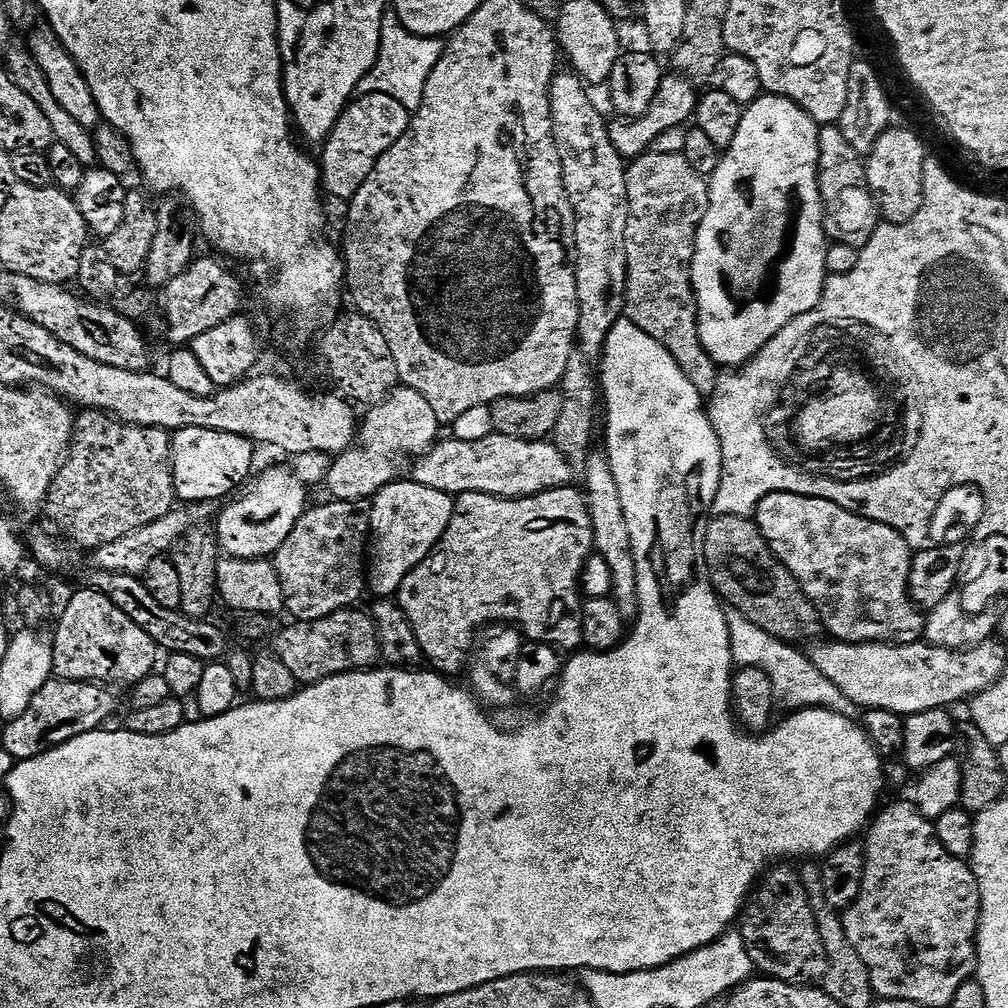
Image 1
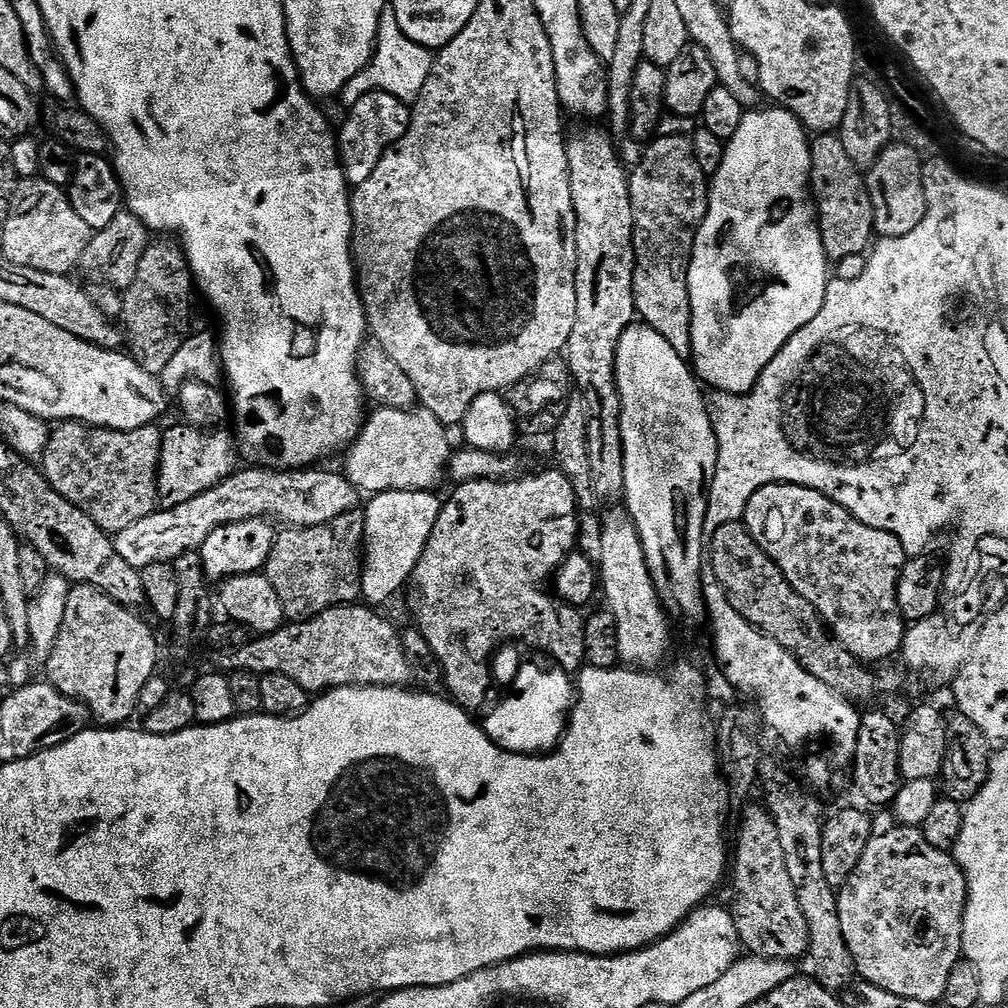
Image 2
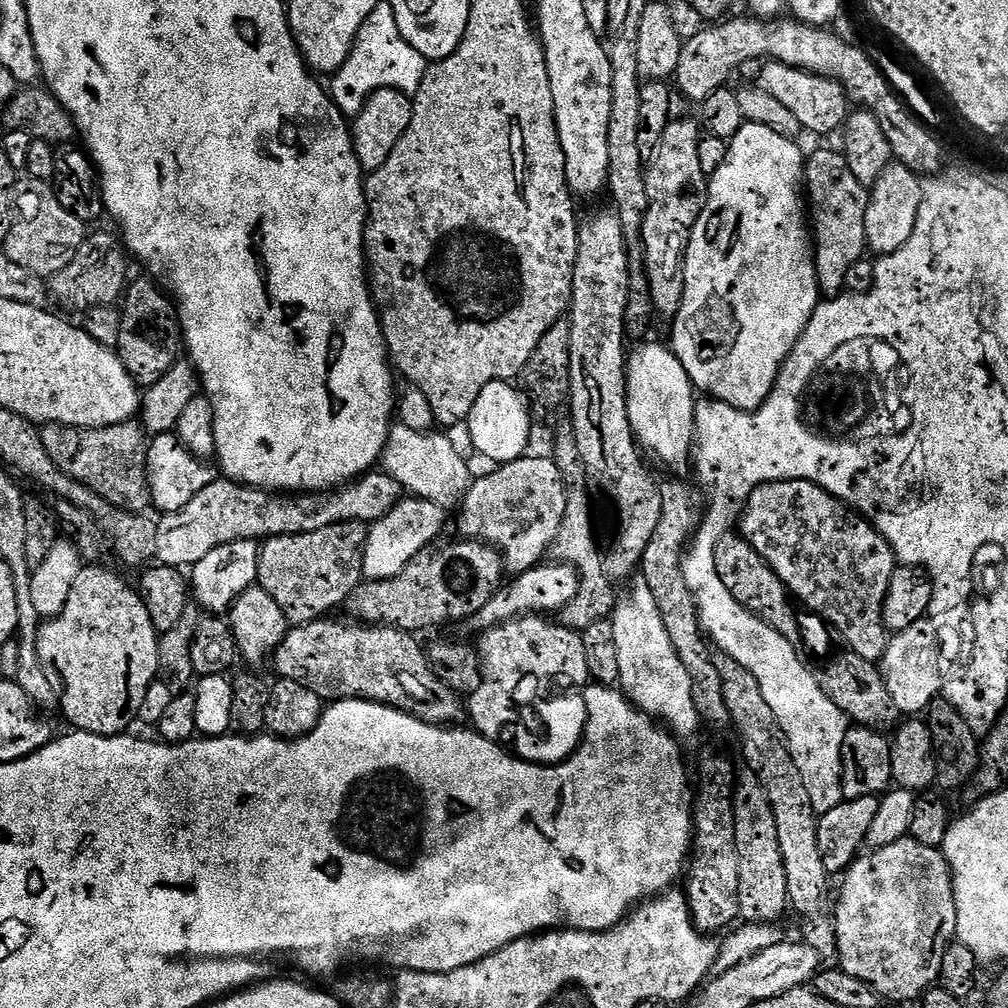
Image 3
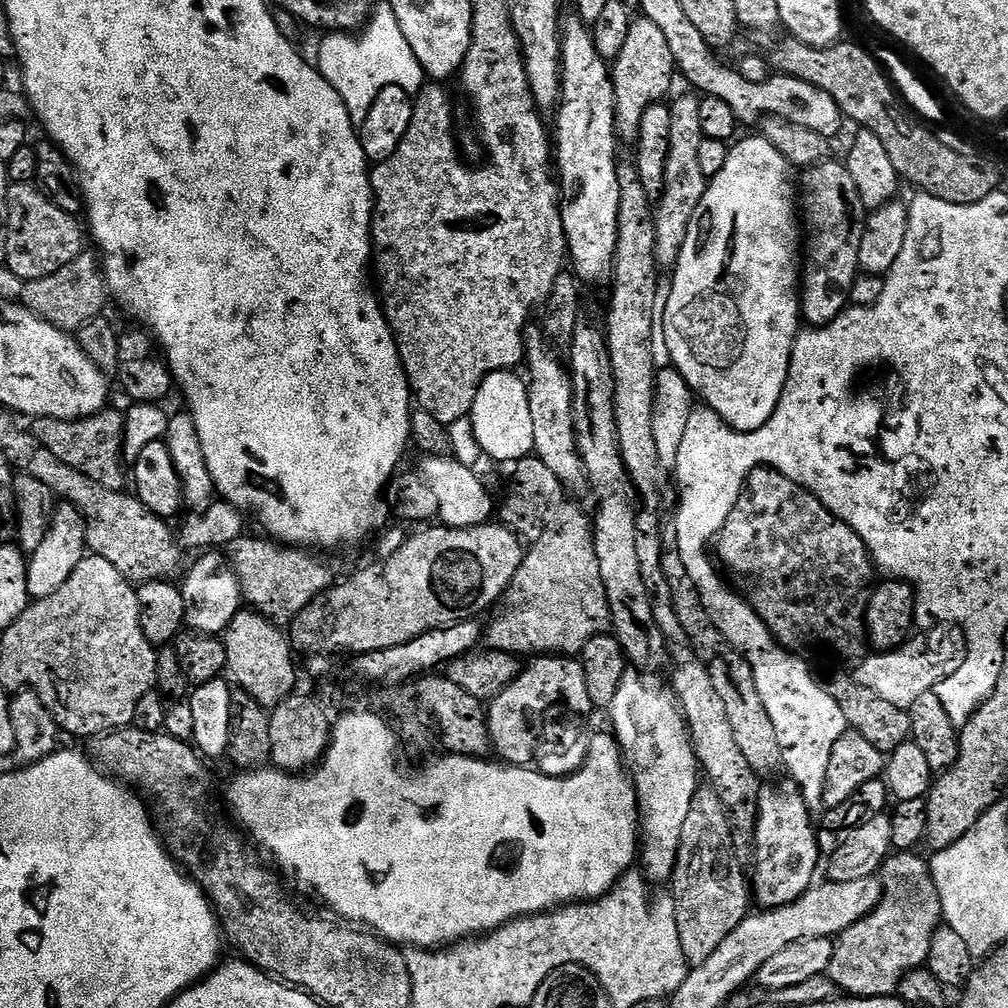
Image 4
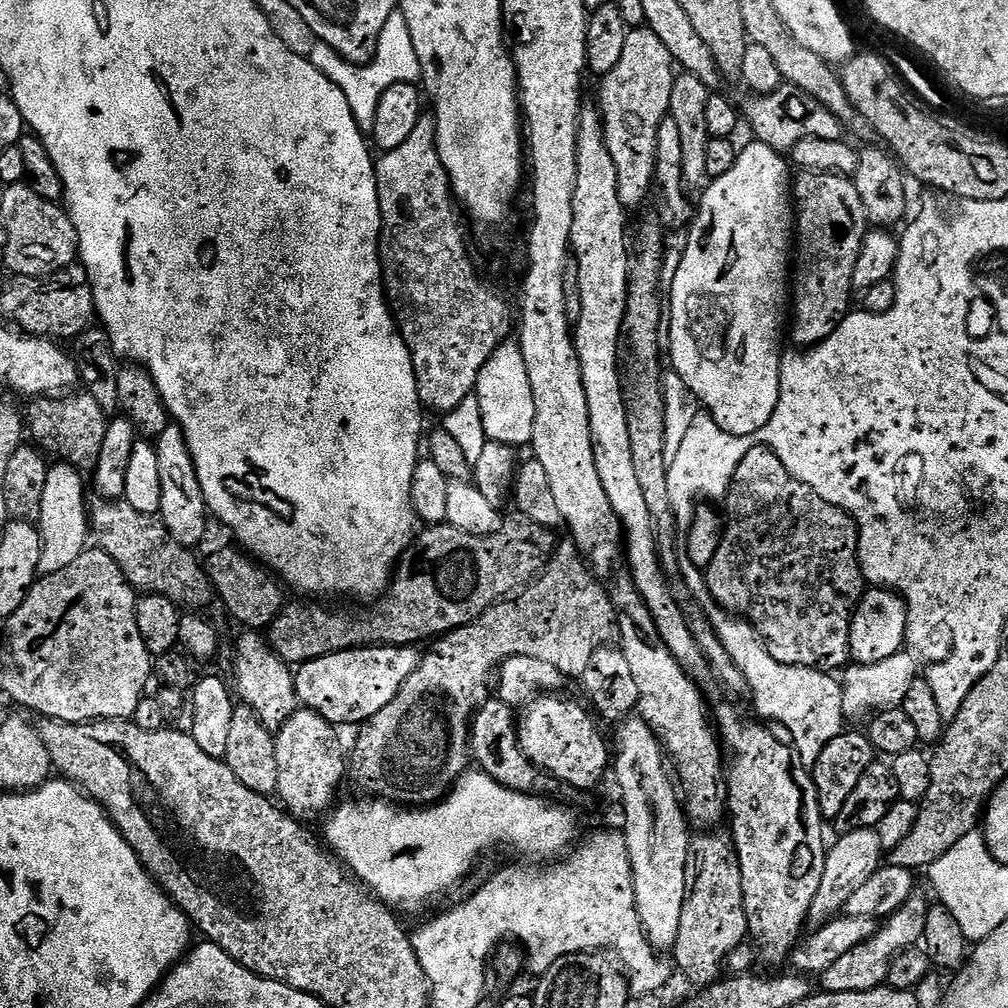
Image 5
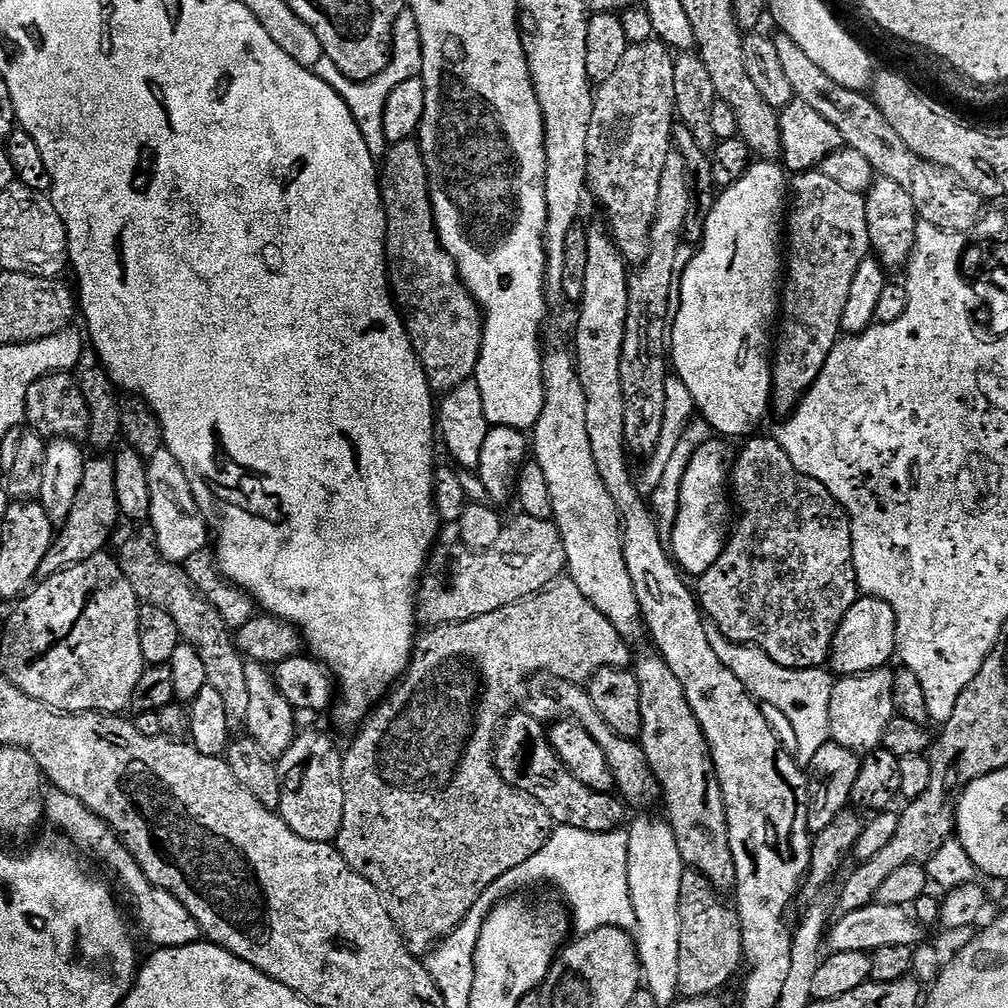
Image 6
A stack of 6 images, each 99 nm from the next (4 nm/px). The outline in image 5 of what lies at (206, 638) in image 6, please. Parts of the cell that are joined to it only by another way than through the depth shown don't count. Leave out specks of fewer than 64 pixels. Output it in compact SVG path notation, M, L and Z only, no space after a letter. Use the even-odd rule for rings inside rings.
M103 498L97 499L90 508L90 532L98 543L99 551L110 554L114 562L122 570L128 583L140 594L151 594L153 596L166 596L175 604L179 604L188 610L204 610L214 597L214 584L204 573L202 565L196 561L196 552L182 547L164 525L159 515L151 516L142 510L136 510L128 501L121 498L107 501Z

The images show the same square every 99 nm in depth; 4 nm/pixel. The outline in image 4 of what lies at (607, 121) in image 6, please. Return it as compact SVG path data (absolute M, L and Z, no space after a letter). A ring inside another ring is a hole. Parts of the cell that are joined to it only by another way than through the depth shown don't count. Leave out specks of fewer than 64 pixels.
M647 18L633 19L630 34L622 54L611 65L612 85L616 91L616 135L621 141L639 141L644 126L644 115L651 104L661 103L672 88L672 79L677 79L678 69L674 54L670 54L670 42L661 27Z

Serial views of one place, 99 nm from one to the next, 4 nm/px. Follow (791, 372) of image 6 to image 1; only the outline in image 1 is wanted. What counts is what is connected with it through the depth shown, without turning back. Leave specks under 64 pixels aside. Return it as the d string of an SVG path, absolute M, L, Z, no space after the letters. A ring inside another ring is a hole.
M839 127L820 129L820 197L824 203L824 234L829 241L861 249L878 226L875 198L868 191L867 170L861 153L846 142Z

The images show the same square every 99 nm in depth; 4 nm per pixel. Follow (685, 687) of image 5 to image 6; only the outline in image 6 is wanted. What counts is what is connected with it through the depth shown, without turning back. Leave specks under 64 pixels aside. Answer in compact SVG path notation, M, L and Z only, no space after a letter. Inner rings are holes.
M656 658L656 660L644 660L640 665L638 664L634 668L642 690L642 730L638 737L638 743L644 748L649 765L656 772L660 782L663 790L663 803L668 803L666 816L676 835L684 863L689 869L703 873L717 890L735 889L736 867L730 850L726 802L706 734L698 722L694 710L690 708L690 702L686 698L682 682L672 673L668 663L662 658Z

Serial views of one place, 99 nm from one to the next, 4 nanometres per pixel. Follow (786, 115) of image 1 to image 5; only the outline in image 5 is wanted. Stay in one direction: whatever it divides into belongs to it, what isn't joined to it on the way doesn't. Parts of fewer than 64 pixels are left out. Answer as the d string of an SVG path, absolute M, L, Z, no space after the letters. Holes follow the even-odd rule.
M751 142L745 148L741 147L739 149L736 162L730 170L726 170L726 174L715 177L703 189L700 204L698 200L698 207L694 212L694 219L691 221L690 227L687 229L686 235L688 235L688 245L684 248L684 257L680 260L680 265L676 268L676 273L671 273L670 284L672 280L672 300L670 296L670 319L666 324L666 348L672 351L672 364L670 364L671 371L676 372L681 376L681 380L687 386L687 389L691 392L693 397L698 396L703 404L710 410L709 415L718 422L718 426L723 428L724 432L734 434L735 436L750 436L755 437L757 433L761 431L768 424L770 418L773 417L774 410L777 408L777 404L780 401L780 390L781 390L781 378L783 376L783 365L782 365L782 351L780 352L780 347L784 344L784 336L786 340L786 324L784 328L784 311L789 311L790 308L790 269L794 264L794 176L793 173L788 173L788 168L790 169L790 164L787 159L781 153L776 152L770 146L759 142Z

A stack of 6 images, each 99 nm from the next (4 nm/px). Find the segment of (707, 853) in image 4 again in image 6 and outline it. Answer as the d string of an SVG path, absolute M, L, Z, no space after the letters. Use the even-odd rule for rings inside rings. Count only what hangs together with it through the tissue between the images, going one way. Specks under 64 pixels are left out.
M688 870L685 871L684 877L682 878L682 894L680 895L680 917L682 918L682 942L680 943L680 962L678 964L678 982L680 983L680 992L685 997L690 996L711 996L719 993L720 987L735 974L740 968L740 963L745 963L746 957L744 955L744 943L742 942L742 930L740 929L740 917L736 915L735 907L731 903L723 904L720 901L721 893L713 886L707 877L703 873Z

